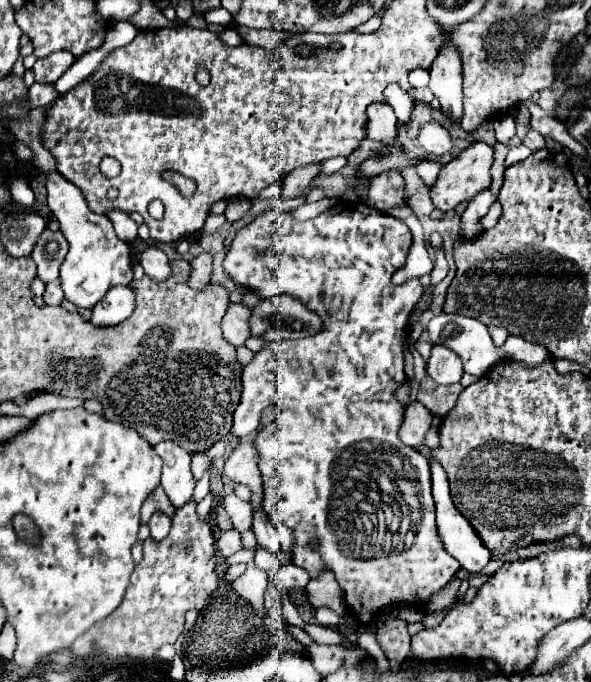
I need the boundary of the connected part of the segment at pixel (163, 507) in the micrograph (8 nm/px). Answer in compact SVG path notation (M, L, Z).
M157 486L157 488L147 496L147 500L143 502L143 506L141 506L141 522L147 524L149 518L151 518L151 514L157 512L157 510L165 512L167 516L173 516L173 510L175 510L161 486Z

